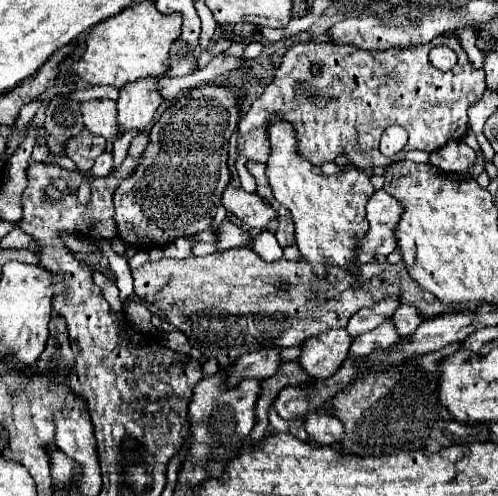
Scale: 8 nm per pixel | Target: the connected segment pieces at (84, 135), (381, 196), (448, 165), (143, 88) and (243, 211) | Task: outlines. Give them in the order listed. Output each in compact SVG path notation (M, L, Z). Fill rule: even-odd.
M84 129L78 137L70 139L66 145L66 155L76 163L78 171L84 177L90 177L94 159L104 151L106 151L106 139L92 135L88 129Z
M376 191L370 197L372 205L368 205L368 221L370 231L360 239L360 251L370 251L376 255L390 255L396 251L394 229L402 217L402 203L394 201L386 191Z
M450 141L442 149L436 149L428 163L442 173L462 173L474 163L474 149L468 147L464 141Z
M154 77L124 85L118 99L118 135L124 135L130 129L144 129L152 121L160 103L162 97L156 91Z
M228 185L222 195L222 205L238 219L242 219L248 227L254 229L266 229L272 219L278 217L278 213L256 193L246 193L244 189L236 189L234 185Z

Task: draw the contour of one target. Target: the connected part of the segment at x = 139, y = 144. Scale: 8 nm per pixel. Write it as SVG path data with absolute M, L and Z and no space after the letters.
M138 133L138 135L132 139L132 143L130 143L128 155L130 155L130 157L140 157L140 155L144 153L146 145L148 145L148 133Z

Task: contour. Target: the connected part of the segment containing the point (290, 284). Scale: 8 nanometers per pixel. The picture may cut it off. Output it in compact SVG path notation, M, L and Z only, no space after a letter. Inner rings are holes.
M228 249L222 253L206 255L206 257L186 257L182 261L176 259L158 259L158 261L146 261L138 269L130 269L132 279L134 279L134 295L140 297L142 301L148 301L156 305L168 319L170 325L174 325L178 331L182 331L188 337L188 343L196 349L202 351L204 359L216 359L220 367L228 367L234 363L242 353L258 351L258 349L274 349L274 347L292 347L300 345L304 339L318 335L328 329L328 325L320 319L308 319L300 317L302 311L306 309L318 309L318 307L330 307L332 305L342 305L342 325L362 307L372 307L378 301L382 301L388 295L402 295L402 301L408 305L418 307L426 317L436 317L440 309L448 311L458 311L454 307L440 307L440 303L426 293L424 289L418 289L418 283L410 279L406 273L406 265L390 265L390 263L368 263L362 265L362 275L360 285L354 285L354 277L348 271L328 267L330 277L328 279L318 279L312 275L312 267L302 259L302 261L274 261L266 263L262 261L254 251L250 249ZM276 285L286 285L288 291L278 291Z

